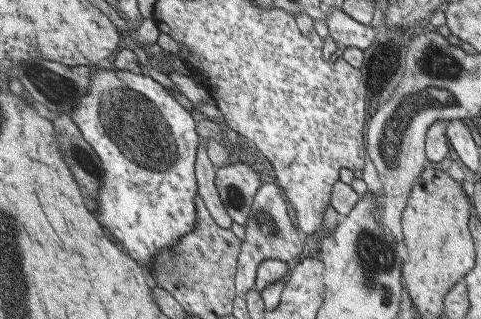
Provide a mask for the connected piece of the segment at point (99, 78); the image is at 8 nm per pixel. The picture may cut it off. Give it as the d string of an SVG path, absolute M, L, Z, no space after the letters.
M92 69L88 75L89 86L88 91L83 97L78 99L78 102L72 107L69 117L73 123L79 128L84 140L91 145L97 153L103 166L103 187L99 189L99 207L95 217L99 217L99 223L109 229L109 233L115 237L115 241L119 241L119 247L135 261L141 261L145 267L153 263L153 257L158 255L159 251L165 251L167 248L173 247L183 235L193 231L196 227L196 208L195 208L195 177L193 177L193 161L195 161L195 149L197 149L197 132L195 131L195 123L191 119L191 115L185 111L182 105L162 86L159 85L152 77L144 73L119 70L119 69Z

